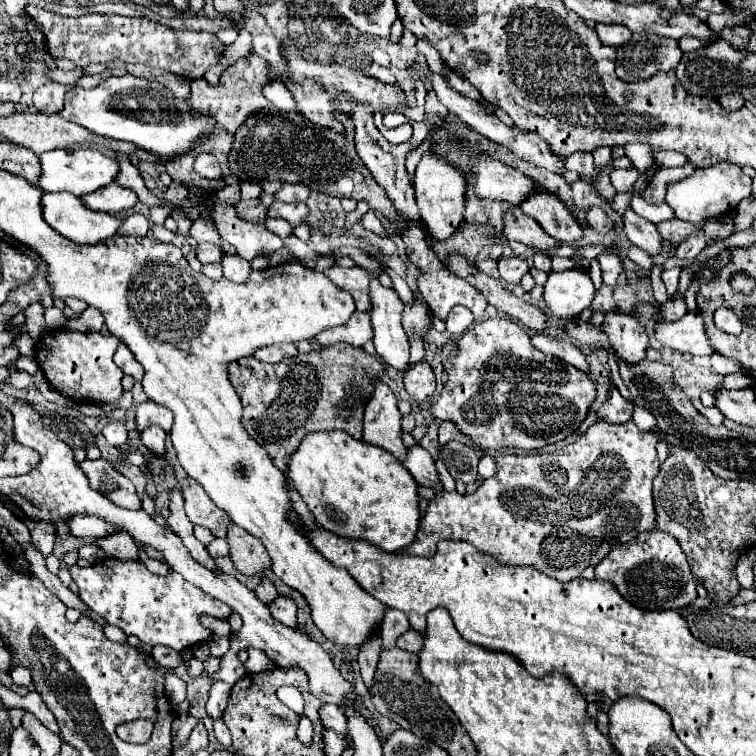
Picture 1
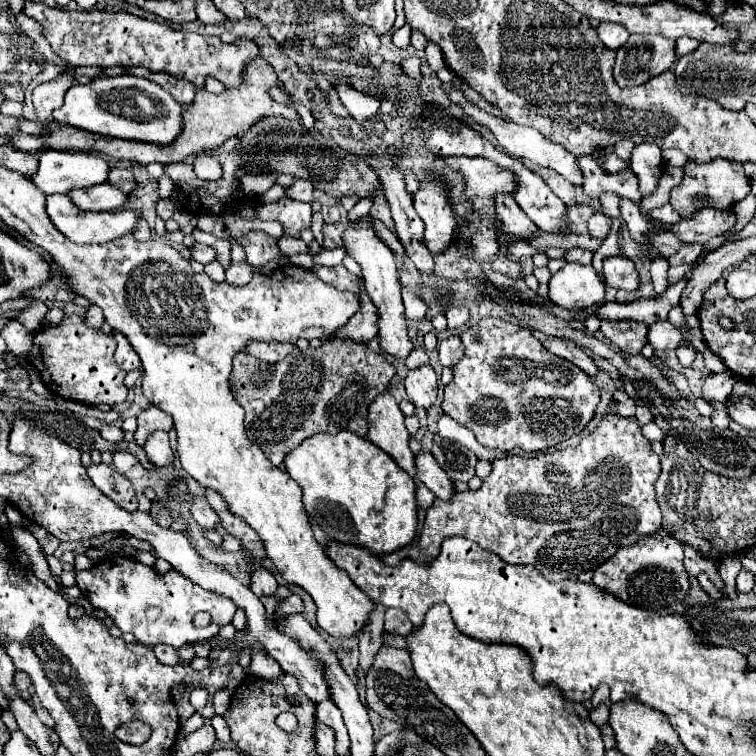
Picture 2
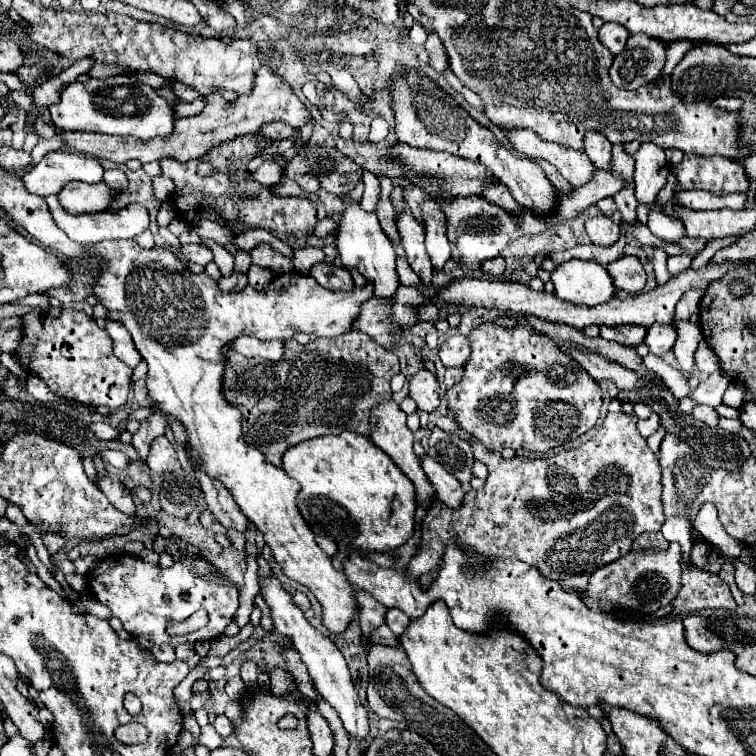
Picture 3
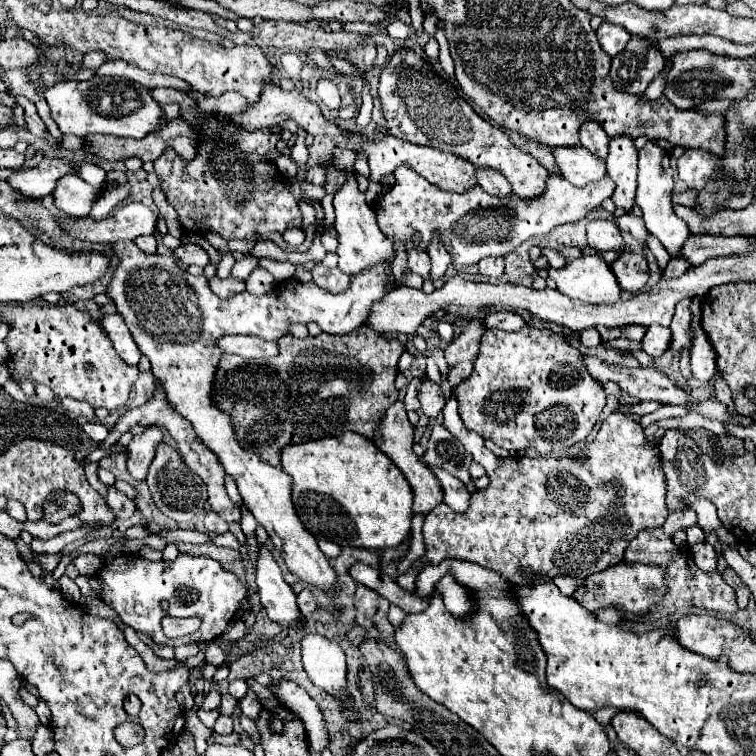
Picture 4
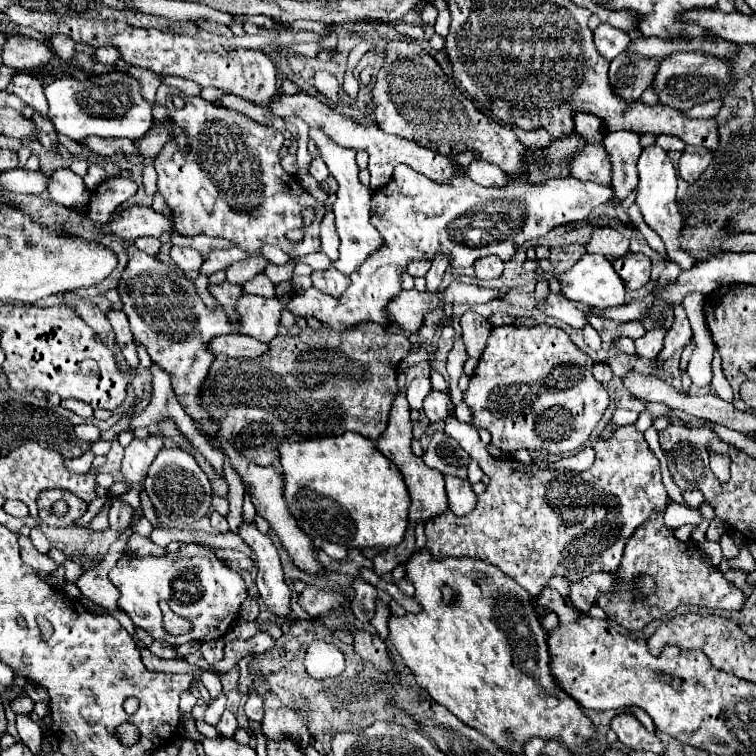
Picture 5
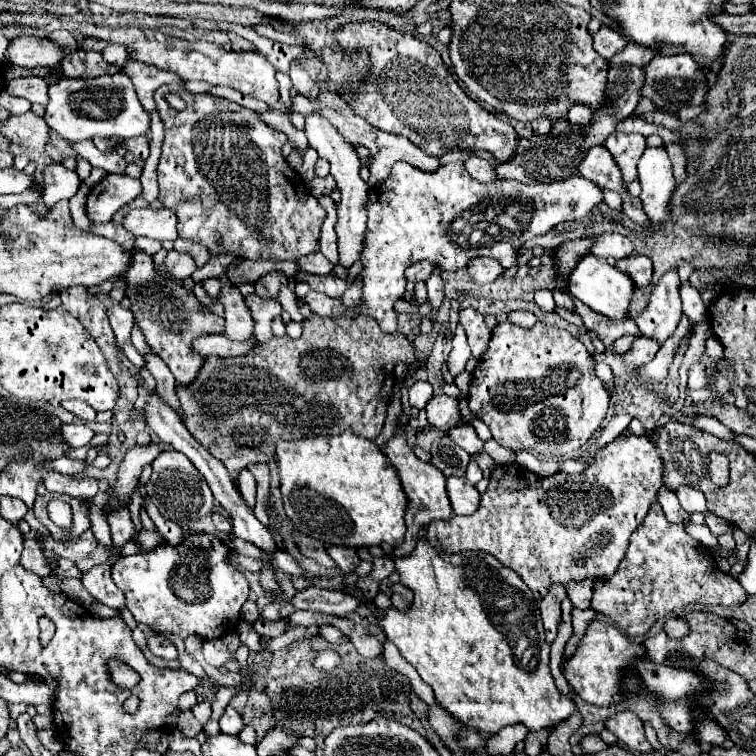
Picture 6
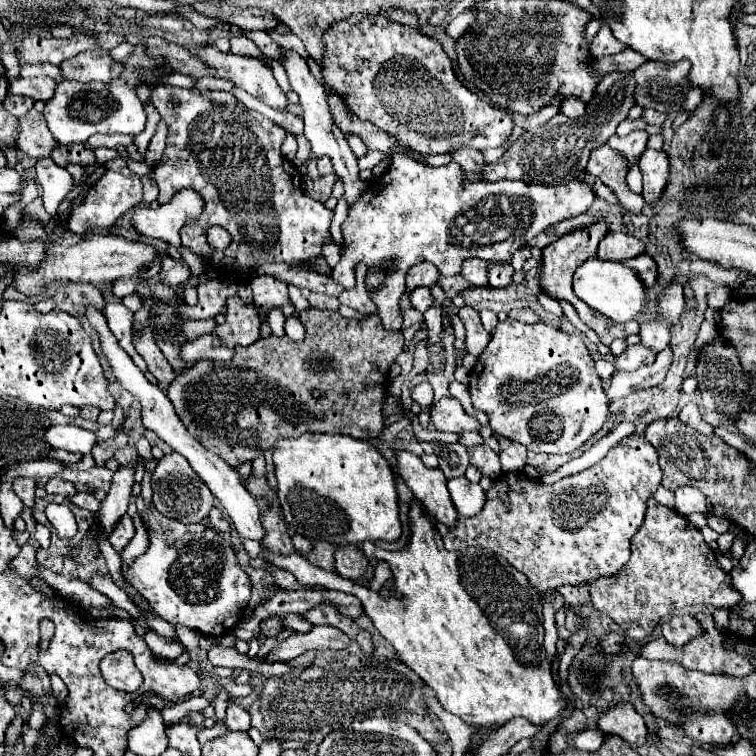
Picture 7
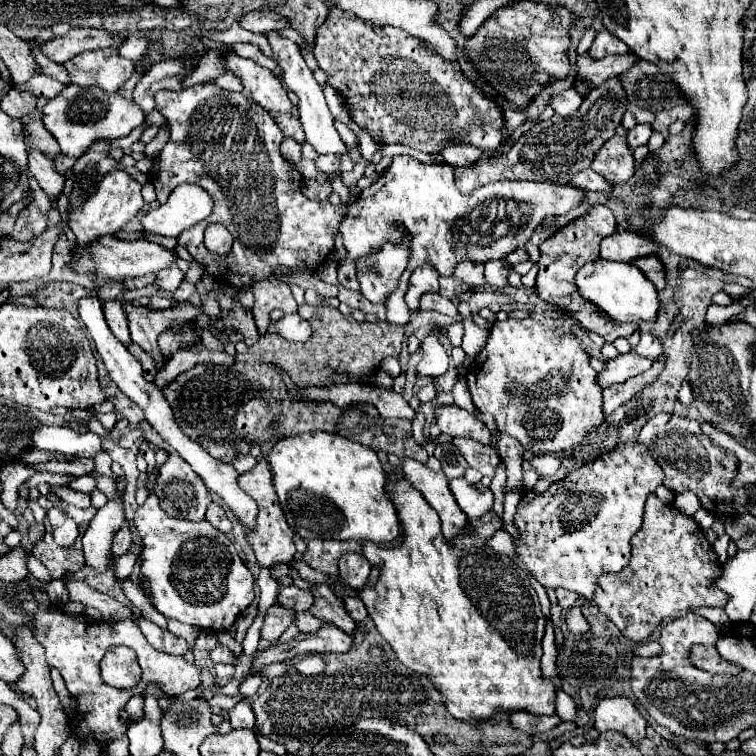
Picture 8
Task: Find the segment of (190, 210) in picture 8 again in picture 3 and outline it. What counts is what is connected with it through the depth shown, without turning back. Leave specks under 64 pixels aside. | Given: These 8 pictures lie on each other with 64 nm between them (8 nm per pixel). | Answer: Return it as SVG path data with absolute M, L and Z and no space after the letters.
M50 195L46 198L46 204L52 212L54 222L58 224L60 230L66 232L68 238L72 238L74 242L82 244L82 246L94 246L102 240L120 240L120 238L134 238L138 234L142 234L144 230L148 230L150 226L150 216L148 210L142 204L130 204L126 208L120 210L104 210L104 212L94 212L94 214L80 214L80 216L72 216L66 214L64 208L60 206L56 195Z

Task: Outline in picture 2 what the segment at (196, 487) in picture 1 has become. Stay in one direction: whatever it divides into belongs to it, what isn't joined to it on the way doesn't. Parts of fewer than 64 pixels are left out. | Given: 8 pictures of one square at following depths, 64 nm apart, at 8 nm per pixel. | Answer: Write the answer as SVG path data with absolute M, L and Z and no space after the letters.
M194 498L190 504L190 512L194 516L194 520L206 528L206 530L218 530L220 534L224 532L224 528L220 526L220 518L216 516L216 512L210 508L210 504L206 502L206 498Z

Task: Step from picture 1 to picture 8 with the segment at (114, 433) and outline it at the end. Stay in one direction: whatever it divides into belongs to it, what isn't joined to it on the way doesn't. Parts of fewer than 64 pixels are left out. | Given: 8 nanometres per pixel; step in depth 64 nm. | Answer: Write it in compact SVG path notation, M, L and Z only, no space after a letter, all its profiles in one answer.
M40 426L30 438L30 450L48 450L66 456L94 458L102 450L102 438L96 432L80 434L62 426Z

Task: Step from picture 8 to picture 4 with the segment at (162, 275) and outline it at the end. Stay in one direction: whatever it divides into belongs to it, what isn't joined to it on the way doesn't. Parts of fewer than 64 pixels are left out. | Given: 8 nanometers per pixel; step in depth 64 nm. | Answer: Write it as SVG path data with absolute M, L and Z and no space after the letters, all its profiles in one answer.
M182 244L174 250L174 256L184 264L184 266L190 266L190 264L196 264L196 266L206 266L210 262L208 254L204 248L196 246L196 244Z

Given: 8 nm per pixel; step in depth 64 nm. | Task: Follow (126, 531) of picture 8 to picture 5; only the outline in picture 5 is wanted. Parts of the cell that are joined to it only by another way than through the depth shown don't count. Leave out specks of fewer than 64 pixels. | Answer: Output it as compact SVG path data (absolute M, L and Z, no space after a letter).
M114 500L110 506L110 530L116 534L124 534L130 528L130 520L132 520L132 506Z

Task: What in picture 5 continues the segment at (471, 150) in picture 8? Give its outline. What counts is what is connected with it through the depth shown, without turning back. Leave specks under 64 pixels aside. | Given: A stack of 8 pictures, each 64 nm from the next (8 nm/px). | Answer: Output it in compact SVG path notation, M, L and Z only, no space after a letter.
M480 158L474 160L472 164L468 164L468 176L482 186L504 186L504 184L508 184L508 178L504 178L504 174L498 166L492 166L490 162L484 162Z

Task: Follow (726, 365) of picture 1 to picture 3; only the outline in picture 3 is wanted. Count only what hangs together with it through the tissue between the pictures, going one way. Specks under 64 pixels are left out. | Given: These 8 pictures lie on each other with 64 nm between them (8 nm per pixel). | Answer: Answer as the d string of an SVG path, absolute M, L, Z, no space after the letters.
M702 340L696 354L694 354L694 364L696 364L696 370L702 374L702 376L710 376L712 372L720 370L720 364L718 364L718 358L716 354L712 354L712 348Z

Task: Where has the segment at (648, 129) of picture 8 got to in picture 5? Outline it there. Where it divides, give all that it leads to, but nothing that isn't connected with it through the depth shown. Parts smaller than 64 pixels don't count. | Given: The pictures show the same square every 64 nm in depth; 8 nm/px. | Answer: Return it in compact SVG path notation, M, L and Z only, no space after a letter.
M626 130L620 132L608 132L604 136L604 148L610 150L612 160L612 186L618 200L624 200L630 190L638 186L638 170L636 162L642 152L640 146L640 134L632 134Z

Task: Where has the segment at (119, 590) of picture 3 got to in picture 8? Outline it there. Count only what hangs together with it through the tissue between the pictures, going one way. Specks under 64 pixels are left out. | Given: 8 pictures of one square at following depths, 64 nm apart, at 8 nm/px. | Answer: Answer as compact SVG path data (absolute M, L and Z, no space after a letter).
M152 492L148 500L142 506L138 506L134 516L134 526L143 544L140 576L148 580L148 590L152 594L154 606L166 618L176 618L184 624L200 626L206 630L222 630L222 628L230 628L238 618L238 614L252 604L254 578L250 570L238 556L236 546L228 538L228 534L216 530L208 520L192 522L184 518L172 518L164 514L164 510L160 508L160 500Z

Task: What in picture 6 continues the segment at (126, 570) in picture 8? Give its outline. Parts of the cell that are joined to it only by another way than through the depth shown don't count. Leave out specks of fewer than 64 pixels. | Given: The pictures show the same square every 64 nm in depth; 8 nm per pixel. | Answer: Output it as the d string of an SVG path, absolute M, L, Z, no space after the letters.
M140 528L134 544L136 544L138 552L146 552L146 550L152 550L152 546L160 544L160 540L164 540L160 532L156 532L156 530L150 532L150 530L146 530L146 528Z

